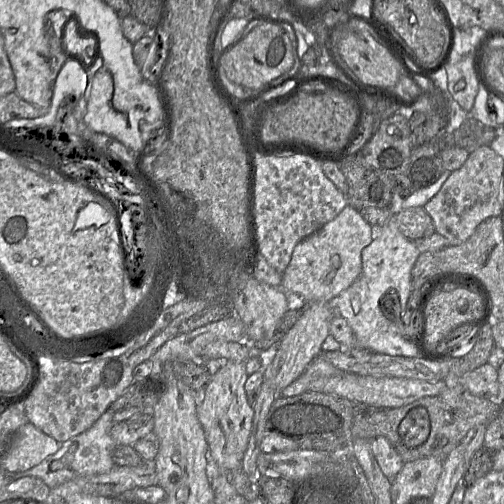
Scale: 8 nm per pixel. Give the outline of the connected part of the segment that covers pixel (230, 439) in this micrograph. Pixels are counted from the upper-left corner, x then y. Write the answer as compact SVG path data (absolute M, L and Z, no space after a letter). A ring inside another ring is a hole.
M227 361L210 377L203 391L194 391L196 411L208 442L210 458L227 473L242 467L242 460L253 432L255 413L244 388L247 377L246 363Z

